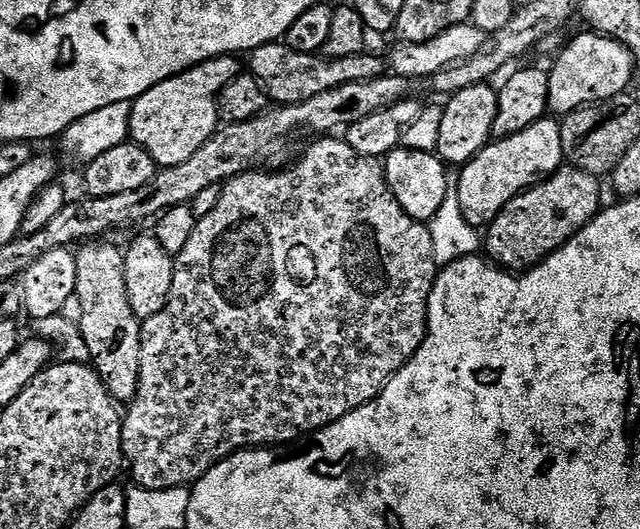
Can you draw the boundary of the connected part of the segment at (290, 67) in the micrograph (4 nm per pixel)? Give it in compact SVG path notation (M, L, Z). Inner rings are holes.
M281 40L268 42L248 51L247 58L248 73L254 74L261 81L270 99L278 106L299 104L303 100L311 100L311 96L319 96L319 92L339 88L339 84L355 84L355 80L375 80L387 73L386 59L372 52L327 58L324 53L295 52L295 48L285 45Z

